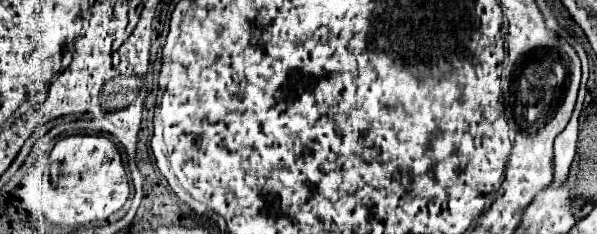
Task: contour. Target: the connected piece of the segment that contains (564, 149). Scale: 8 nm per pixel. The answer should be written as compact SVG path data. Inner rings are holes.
M581 102L575 106L573 116L569 120L569 126L565 126L565 130L555 138L555 184L561 184L567 178L569 166L573 162L575 150L577 150L577 118L581 112Z

